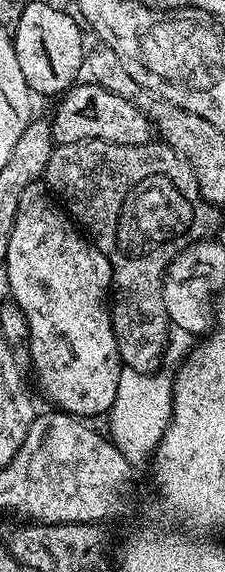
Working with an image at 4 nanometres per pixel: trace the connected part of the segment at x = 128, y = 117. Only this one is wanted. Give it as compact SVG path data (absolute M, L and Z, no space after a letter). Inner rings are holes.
M80 81L68 88L63 95L59 96L56 112L50 115L52 125L52 138L57 144L73 143L83 139L101 139L107 143L117 143L118 145L138 145L147 143L153 138L154 123L147 119L139 111L137 104L126 97L118 97L118 93L110 93L102 89L97 83L91 81Z

